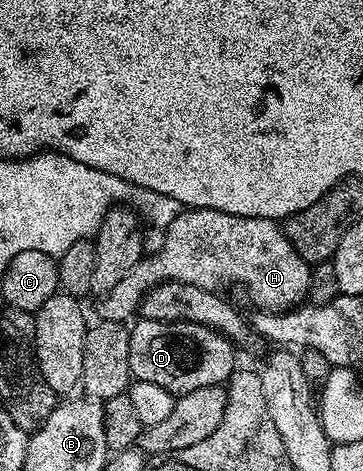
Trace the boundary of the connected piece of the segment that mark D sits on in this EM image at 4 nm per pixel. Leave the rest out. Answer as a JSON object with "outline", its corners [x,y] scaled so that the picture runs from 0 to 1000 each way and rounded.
{"outline":[[[375,675],[372,694],[358,696],[355,715],[355,783],[372,805],[421,809],[421,817],[444,817],[444,826],[466,826],[471,837],[490,843],[532,834],[532,826],[565,826],[565,817],[614,817],[647,794],[650,730],[609,707],[540,686],[446,686]]]}

